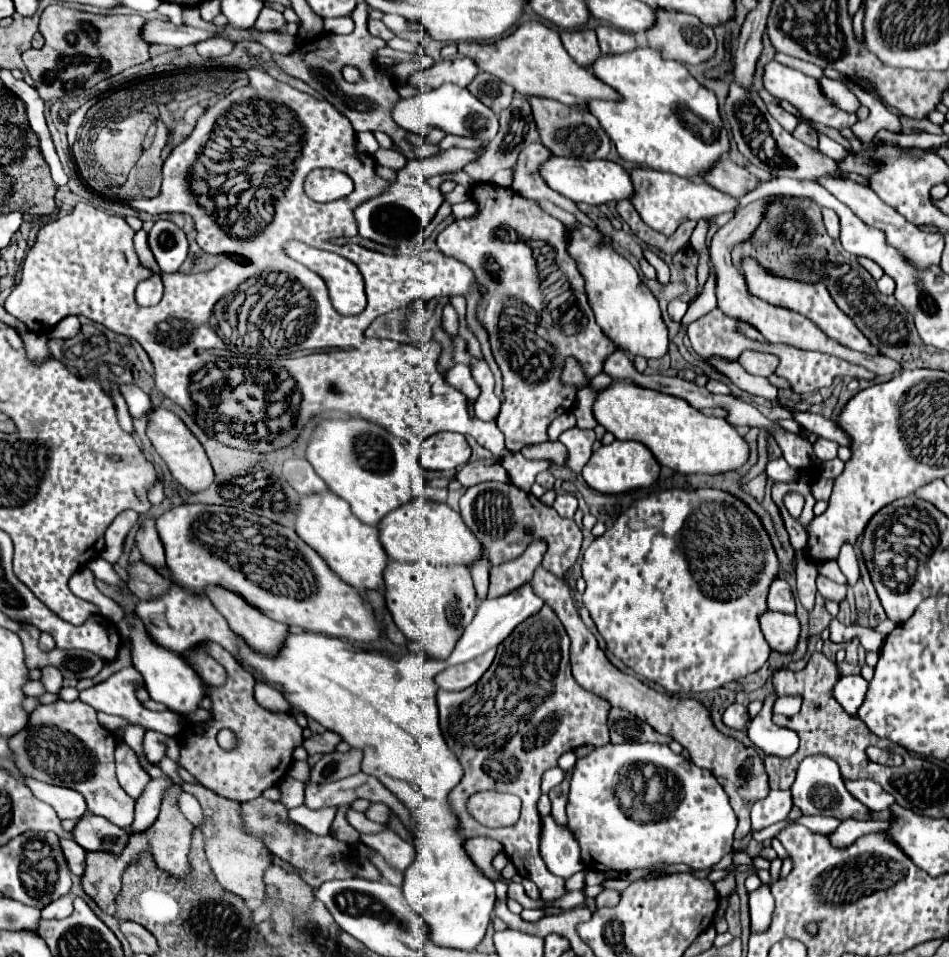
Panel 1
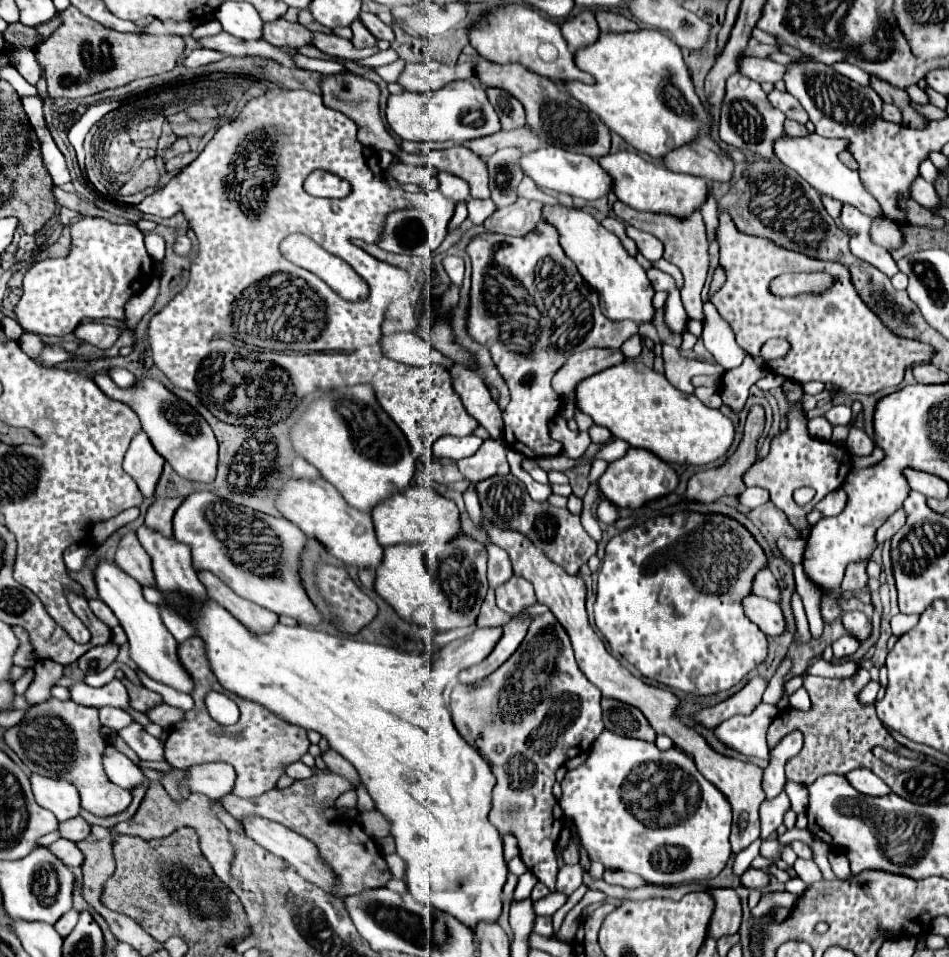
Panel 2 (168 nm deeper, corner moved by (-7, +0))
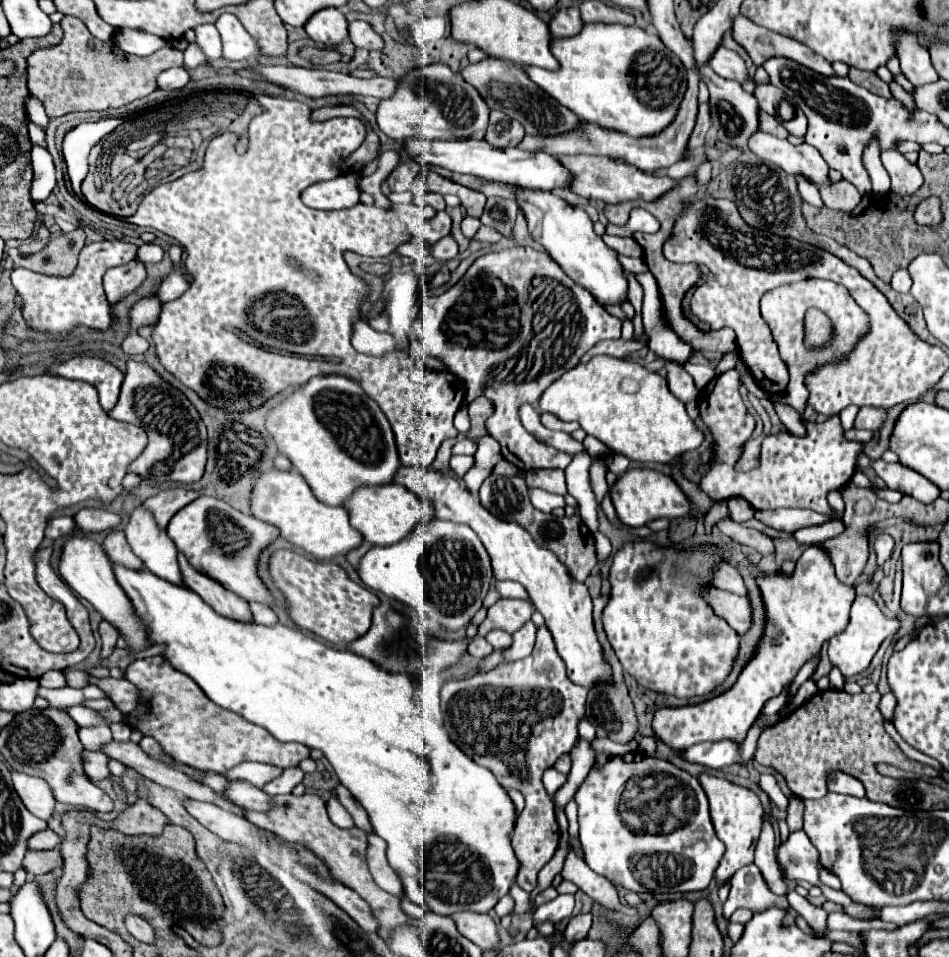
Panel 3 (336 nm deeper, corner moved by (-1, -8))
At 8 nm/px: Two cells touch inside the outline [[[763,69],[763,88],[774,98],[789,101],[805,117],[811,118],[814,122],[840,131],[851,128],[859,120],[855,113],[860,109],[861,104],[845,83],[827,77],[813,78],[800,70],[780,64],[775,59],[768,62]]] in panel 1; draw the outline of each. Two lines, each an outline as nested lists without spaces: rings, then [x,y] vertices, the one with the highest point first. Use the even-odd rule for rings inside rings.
[[[775,59],[768,62],[763,69],[763,88],[772,94],[774,98],[789,101],[805,117],[811,118],[814,122],[819,122],[820,124],[824,124],[824,126],[830,126],[830,128],[840,131],[844,128],[851,128],[859,120],[855,113],[847,113],[838,107],[834,107],[833,103],[822,92],[818,79],[808,76],[800,70],[790,68],[790,66],[780,64]]]
[[[827,77],[819,78],[818,82],[822,92],[834,107],[847,113],[856,113],[860,109],[861,104],[858,98],[850,92],[845,83]]]

